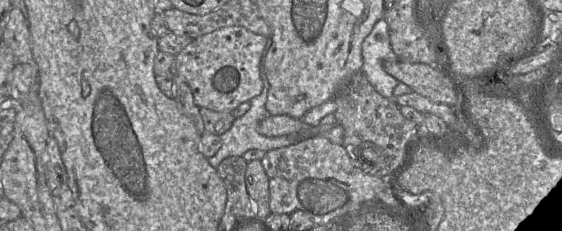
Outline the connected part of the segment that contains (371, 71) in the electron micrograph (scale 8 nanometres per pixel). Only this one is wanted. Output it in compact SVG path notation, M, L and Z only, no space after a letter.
M385 18L377 21L362 43L362 72L375 90L384 97L394 98L393 91L399 81L383 68L385 61L399 61L390 43L389 26Z

